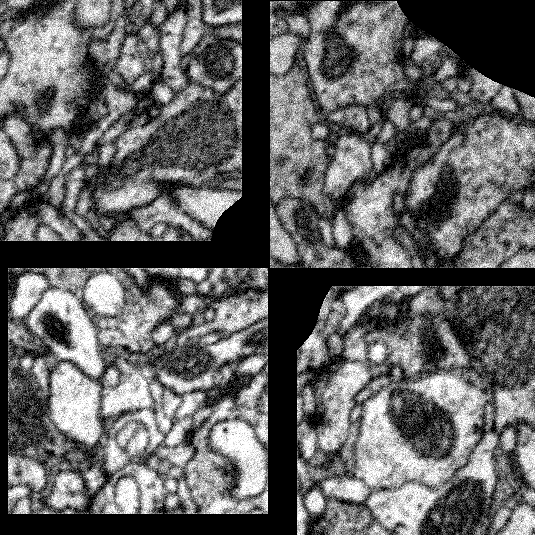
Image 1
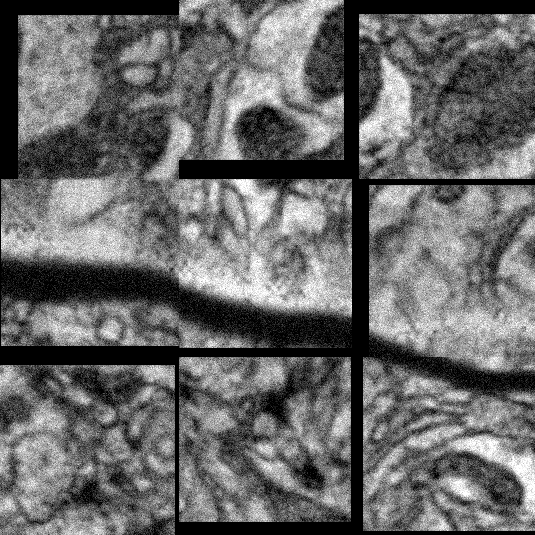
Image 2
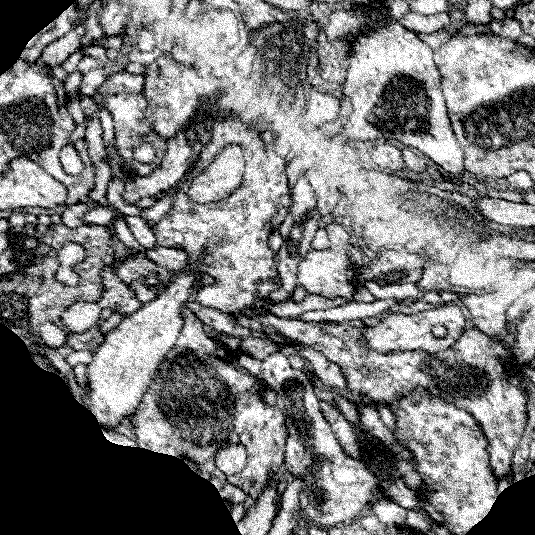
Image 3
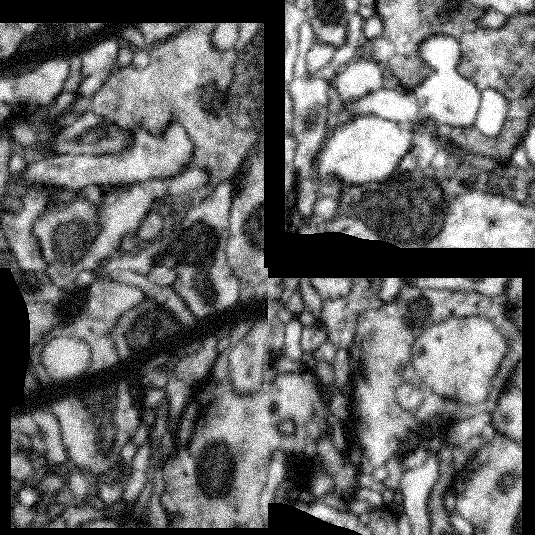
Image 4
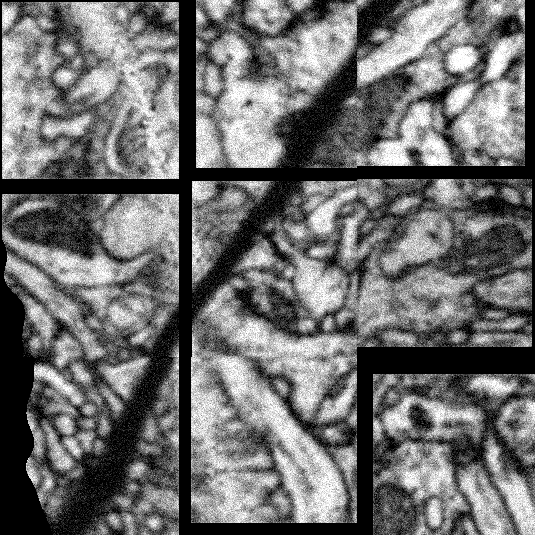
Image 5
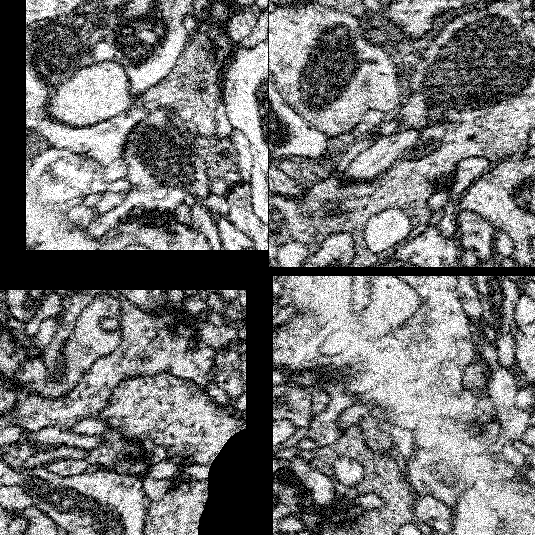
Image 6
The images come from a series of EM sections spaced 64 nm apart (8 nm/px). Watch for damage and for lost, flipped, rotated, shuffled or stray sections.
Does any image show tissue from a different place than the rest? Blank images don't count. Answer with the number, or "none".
none

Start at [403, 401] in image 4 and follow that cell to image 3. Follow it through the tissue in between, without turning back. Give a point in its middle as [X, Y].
[172, 96]

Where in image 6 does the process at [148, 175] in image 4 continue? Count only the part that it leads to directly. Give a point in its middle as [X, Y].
[375, 160]

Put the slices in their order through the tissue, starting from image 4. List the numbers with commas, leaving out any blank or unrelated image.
4, 1, 2, 6, 3, 5

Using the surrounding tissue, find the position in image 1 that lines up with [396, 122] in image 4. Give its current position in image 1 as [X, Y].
[80, 375]

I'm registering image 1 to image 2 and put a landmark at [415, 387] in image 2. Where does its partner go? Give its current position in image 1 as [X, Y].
[128, 5]

